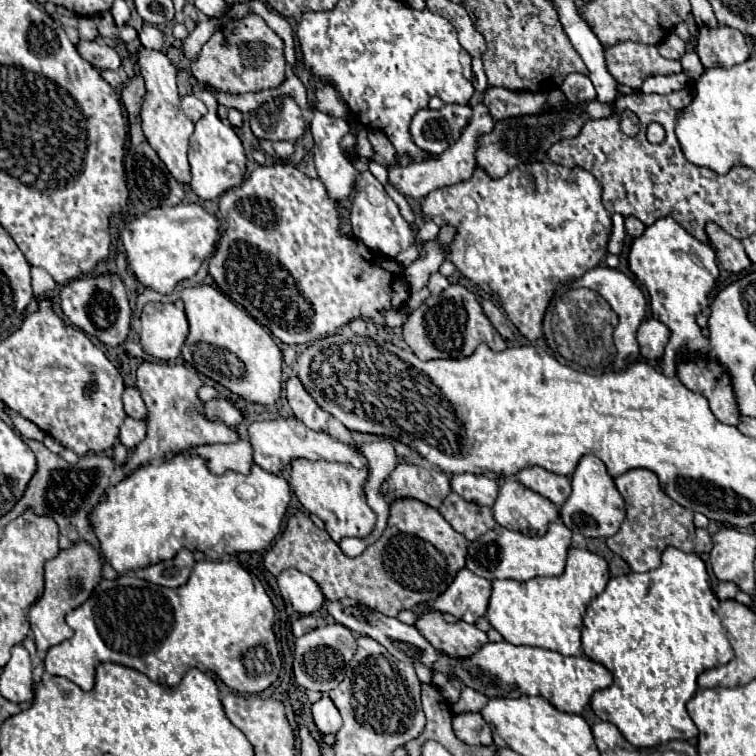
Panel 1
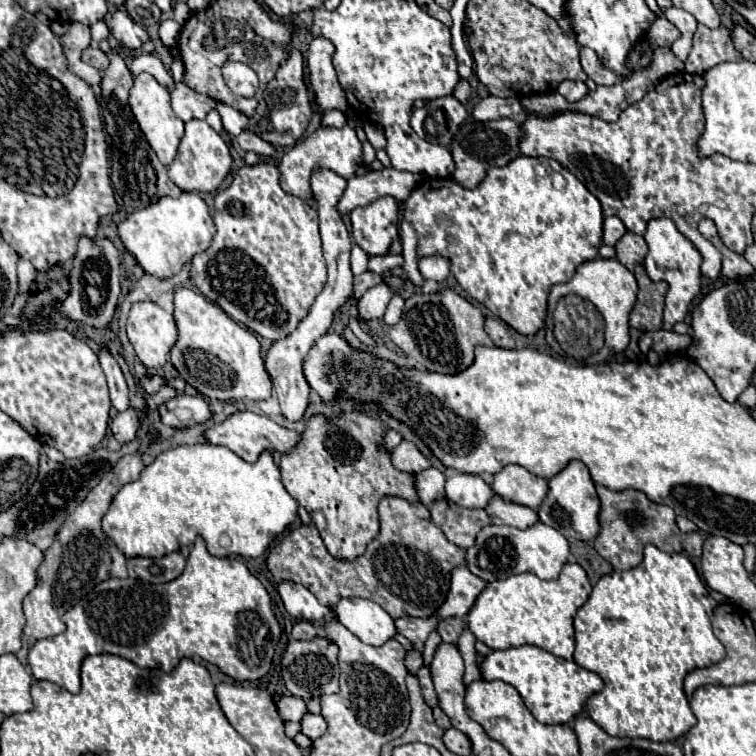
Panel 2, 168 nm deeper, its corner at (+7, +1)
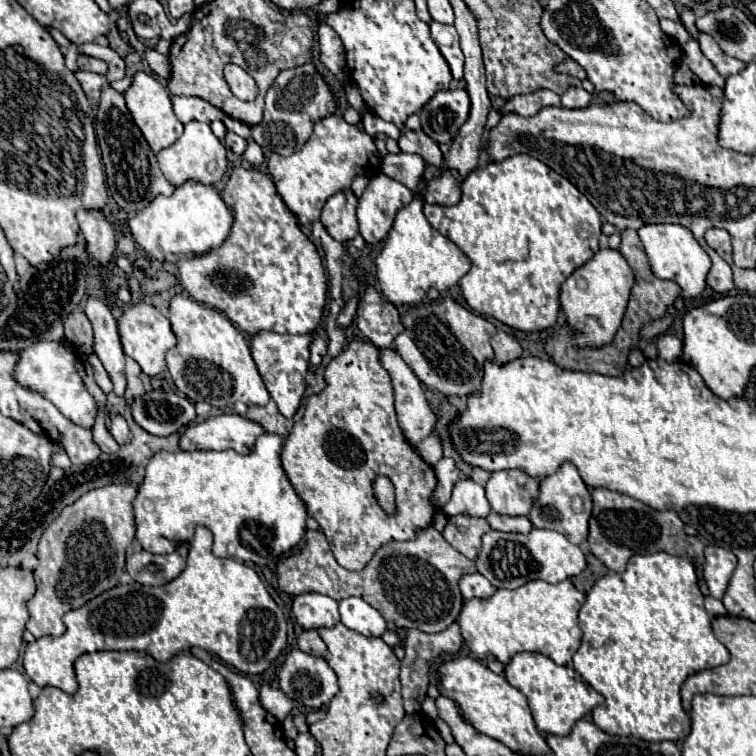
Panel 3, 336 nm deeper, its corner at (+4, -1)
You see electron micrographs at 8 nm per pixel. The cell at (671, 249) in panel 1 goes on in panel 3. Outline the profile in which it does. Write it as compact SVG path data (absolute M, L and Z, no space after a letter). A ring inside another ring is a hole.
M643 225L639 229L639 237L643 241L645 253L651 263L651 271L659 279L675 281L681 287L681 297L697 297L705 289L705 277L711 267L709 255L695 241L693 233L683 225Z

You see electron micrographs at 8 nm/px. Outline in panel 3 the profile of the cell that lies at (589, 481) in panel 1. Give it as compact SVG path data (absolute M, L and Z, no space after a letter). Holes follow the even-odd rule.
M563 463L561 469L555 475L549 475L539 485L539 497L533 503L533 509L529 513L529 519L533 527L539 529L553 529L563 533L571 543L583 545L587 541L589 533L589 517L591 517L591 493L587 485L583 483L579 471L571 463Z

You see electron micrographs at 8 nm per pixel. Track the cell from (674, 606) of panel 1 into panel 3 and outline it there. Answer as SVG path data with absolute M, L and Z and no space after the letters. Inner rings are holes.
M669 553L633 555L623 573L607 573L593 585L579 609L579 623L583 641L573 655L573 667L605 697L605 703L593 709L593 723L605 733L633 735L643 741L685 739L687 733L691 733L691 717L681 705L679 689L683 681L697 671L713 669L729 661L729 651L713 635L691 559Z

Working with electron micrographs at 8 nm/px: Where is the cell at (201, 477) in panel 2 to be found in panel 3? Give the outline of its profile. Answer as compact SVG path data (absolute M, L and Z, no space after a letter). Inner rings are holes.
M265 433L257 439L253 451L249 455L241 455L233 449L225 449L225 451L177 451L177 453L167 453L167 451L159 451L155 453L155 457L151 457L149 465L147 465L147 473L145 473L145 479L143 483L139 485L139 493L133 501L133 509L135 509L135 527L137 527L137 541L143 549L147 549L149 553L159 553L159 555L165 555L165 553L173 553L177 549L179 543L191 543L193 541L193 535L195 535L195 527L197 525L203 525L207 527L211 533L213 533L213 555L215 557L229 557L229 559L235 559L235 561L253 561L257 565L267 565L267 563L273 563L277 561L283 553L287 553L293 545L297 545L301 541L301 537L305 535L305 519L307 519L307 509L305 509L305 503L299 499L299 495L295 493L295 489L291 487L289 479L285 477L283 473L283 467L281 467L281 459L279 459L279 453L281 453L281 447L283 447L283 439L279 435L271 435L271 433Z

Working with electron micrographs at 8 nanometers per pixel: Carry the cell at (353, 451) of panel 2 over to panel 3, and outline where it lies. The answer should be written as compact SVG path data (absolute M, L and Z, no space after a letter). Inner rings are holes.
M349 341L345 351L339 357L331 359L331 363L327 365L325 369L327 387L319 395L311 395L307 399L303 419L293 425L293 431L285 439L281 451L285 475L291 481L297 495L303 499L307 515L319 523L337 563L349 571L361 571L381 545L389 541L413 539L419 529L431 525L435 515L431 503L431 493L437 485L433 467L423 463L423 459L417 457L409 441L405 441L395 417L393 385L389 373L381 367L377 355L379 349L375 349L375 345ZM379 475L389 477L389 481L395 487L397 513L393 517L379 507L373 495L373 481Z

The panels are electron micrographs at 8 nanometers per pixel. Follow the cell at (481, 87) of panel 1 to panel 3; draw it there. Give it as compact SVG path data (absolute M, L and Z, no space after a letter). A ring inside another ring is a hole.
M431 23L431 37L447 59L453 79L459 81L463 77L463 51L459 49L459 35L455 33L455 27Z

